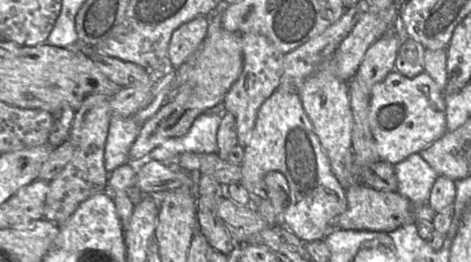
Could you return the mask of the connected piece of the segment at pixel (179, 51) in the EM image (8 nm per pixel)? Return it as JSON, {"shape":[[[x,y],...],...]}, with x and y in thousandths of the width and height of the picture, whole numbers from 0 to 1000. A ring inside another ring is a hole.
{"shape":[[[420,61],[372,111],[357,179],[359,252],[376,263],[406,206],[427,183],[439,126],[439,61]]]}

